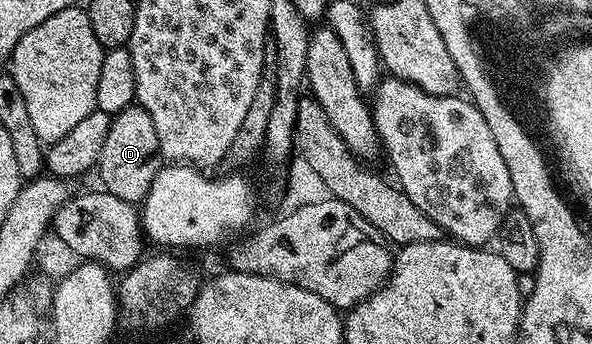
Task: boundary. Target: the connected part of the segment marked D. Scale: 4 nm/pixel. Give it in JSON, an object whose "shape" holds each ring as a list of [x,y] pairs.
{"shape":[[[137,104],[113,115],[96,167],[96,174],[102,177],[101,189],[107,190],[112,196],[120,196],[120,200],[140,204],[145,200],[148,188],[152,188],[152,180],[156,180],[159,169],[160,140],[156,140],[152,116],[148,116],[148,112],[144,112],[144,108]]]}

